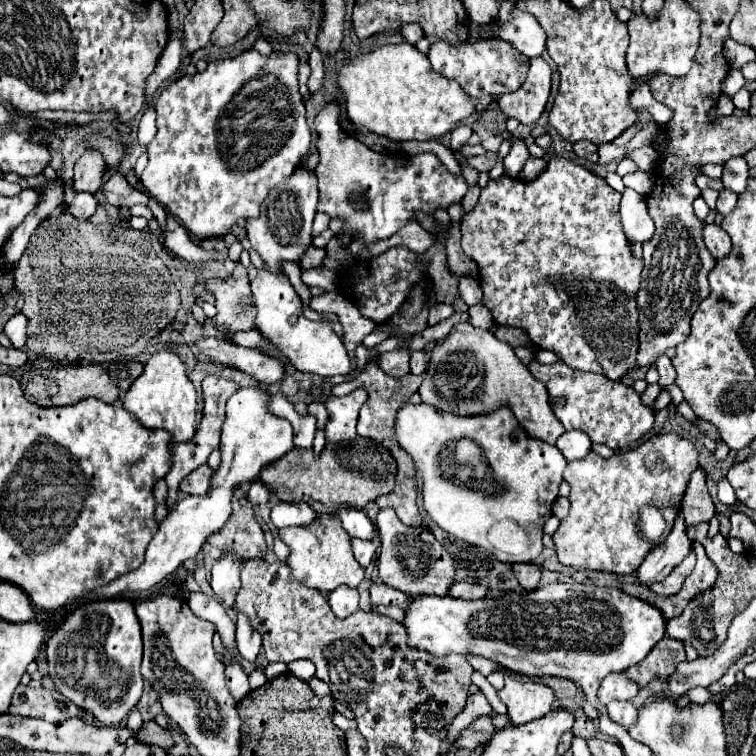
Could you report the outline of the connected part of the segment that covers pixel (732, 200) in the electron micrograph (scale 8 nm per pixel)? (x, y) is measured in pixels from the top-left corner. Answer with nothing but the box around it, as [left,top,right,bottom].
[718,191,738,215]

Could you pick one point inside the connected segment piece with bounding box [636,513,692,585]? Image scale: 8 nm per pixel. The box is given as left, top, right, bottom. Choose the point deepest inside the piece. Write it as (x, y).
(658, 565)

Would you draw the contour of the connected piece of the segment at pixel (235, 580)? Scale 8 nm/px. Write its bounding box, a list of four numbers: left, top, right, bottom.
[212,553,240,607]

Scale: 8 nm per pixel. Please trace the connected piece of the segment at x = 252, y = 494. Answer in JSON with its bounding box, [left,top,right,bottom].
[248,479,270,507]

